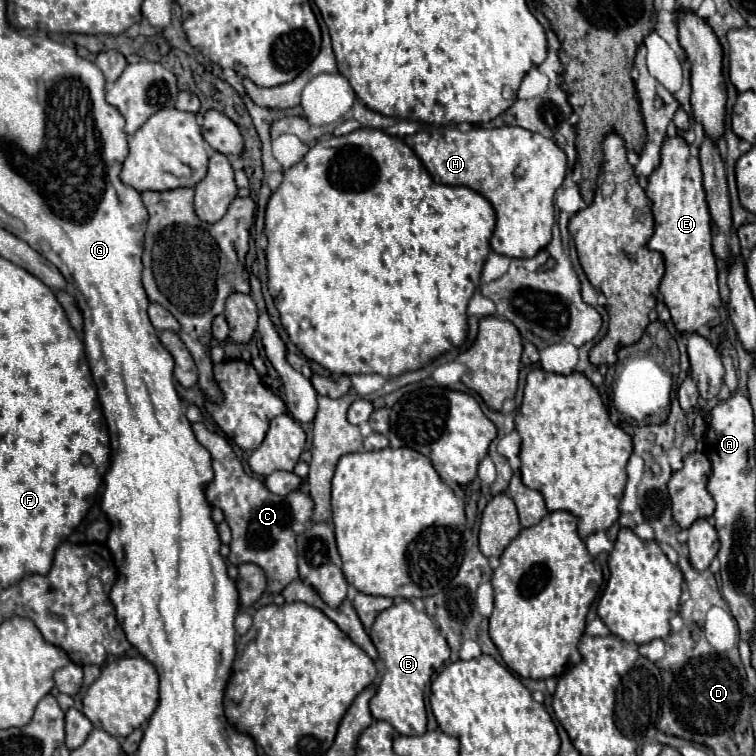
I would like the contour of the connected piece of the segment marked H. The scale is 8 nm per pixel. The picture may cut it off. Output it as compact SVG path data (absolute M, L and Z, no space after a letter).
M428 127L424 131L418 131L416 135L406 137L404 141L408 147L414 149L414 153L420 157L436 183L470 187L492 203L496 211L496 229L490 239L490 247L494 253L528 259L550 243L554 225L554 193L566 177L566 153L552 139L546 139L540 133L532 133L524 127L472 127L468 131Z

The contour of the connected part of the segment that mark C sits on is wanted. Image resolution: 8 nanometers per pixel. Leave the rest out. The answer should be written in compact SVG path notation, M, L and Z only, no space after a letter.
M202 423L192 425L192 429L200 445L206 447L212 455L214 481L206 489L206 499L210 505L216 505L224 511L224 517L232 529L232 543L228 555L230 563L236 567L240 567L242 563L258 565L266 575L266 589L278 595L288 583L298 577L296 537L306 531L306 525L312 523L314 501L302 491L292 491L284 497L272 495L260 479L246 475L242 463L238 461L236 453L224 437L210 433Z

